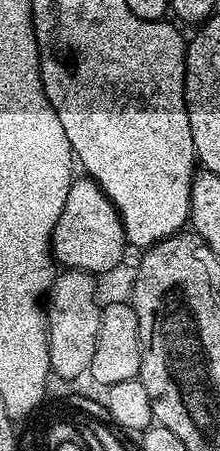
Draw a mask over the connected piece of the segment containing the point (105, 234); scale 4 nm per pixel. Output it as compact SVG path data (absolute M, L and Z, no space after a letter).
M79 176L70 185L64 211L54 228L52 256L55 262L66 269L83 269L86 273L101 275L112 272L121 263L126 249L126 232L116 207L95 181Z

